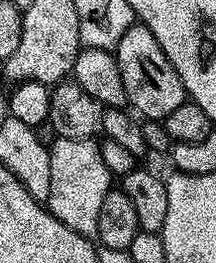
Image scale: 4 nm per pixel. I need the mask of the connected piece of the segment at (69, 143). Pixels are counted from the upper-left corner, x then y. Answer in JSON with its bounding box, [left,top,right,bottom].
[46,137,110,240]

